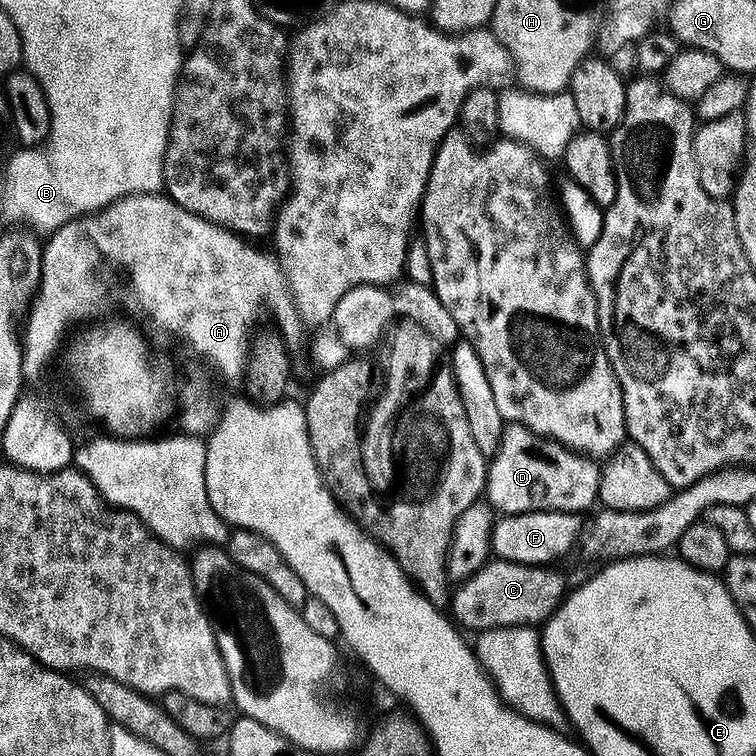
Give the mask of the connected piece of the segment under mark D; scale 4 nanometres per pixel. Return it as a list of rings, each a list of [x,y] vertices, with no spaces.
[[[508,424],[488,465],[484,496],[497,513],[505,516],[523,512],[584,514],[593,507],[592,503],[597,503],[600,470],[601,465],[593,459],[537,436],[526,426]]]

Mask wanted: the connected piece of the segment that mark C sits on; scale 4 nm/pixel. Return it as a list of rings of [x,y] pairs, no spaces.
[[[499,558],[489,559],[488,563],[483,564],[473,576],[455,585],[450,596],[451,619],[461,629],[469,628],[472,634],[479,634],[491,628],[527,628],[543,625],[545,620],[552,617],[553,612],[566,595],[564,576],[560,572],[555,572],[554,569],[555,567],[552,566],[519,564]]]

